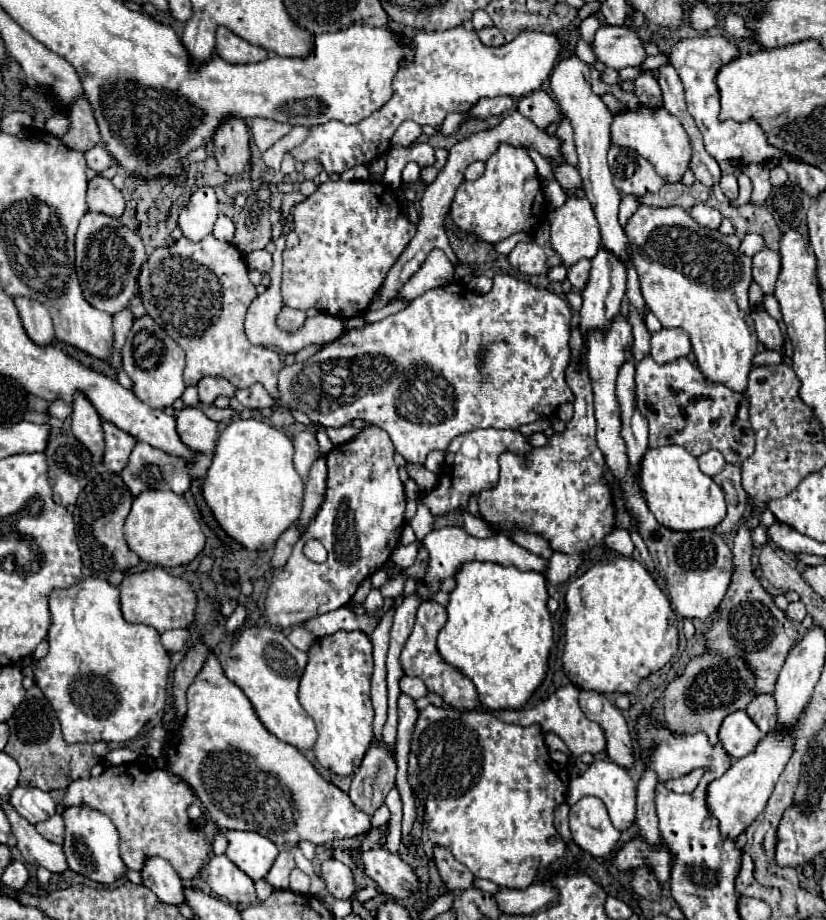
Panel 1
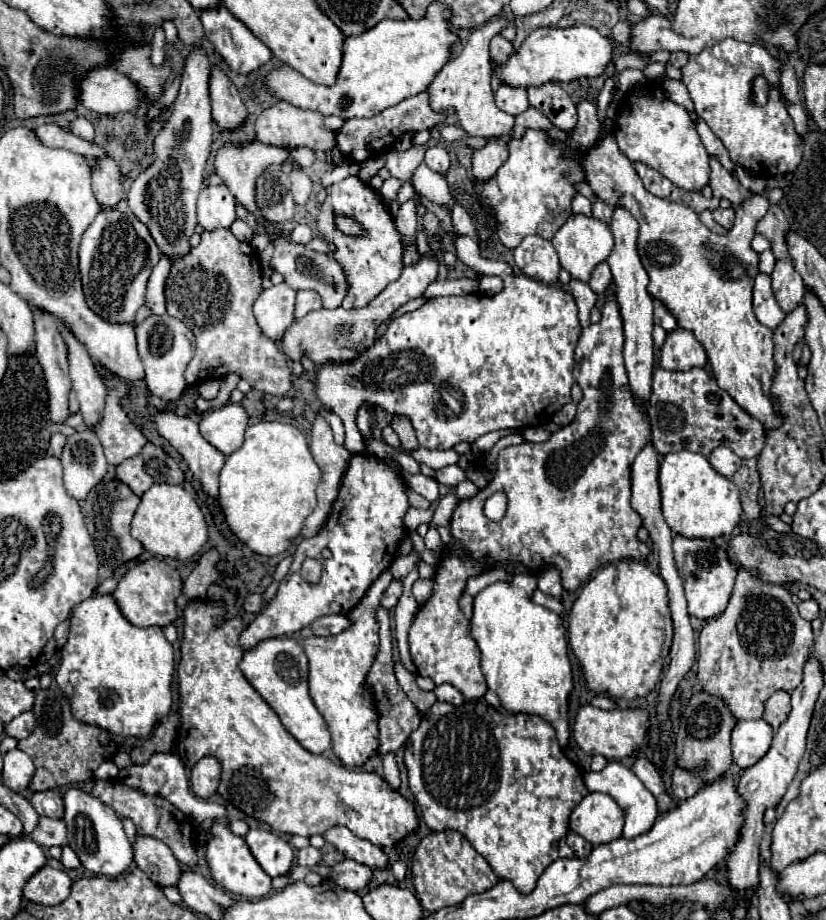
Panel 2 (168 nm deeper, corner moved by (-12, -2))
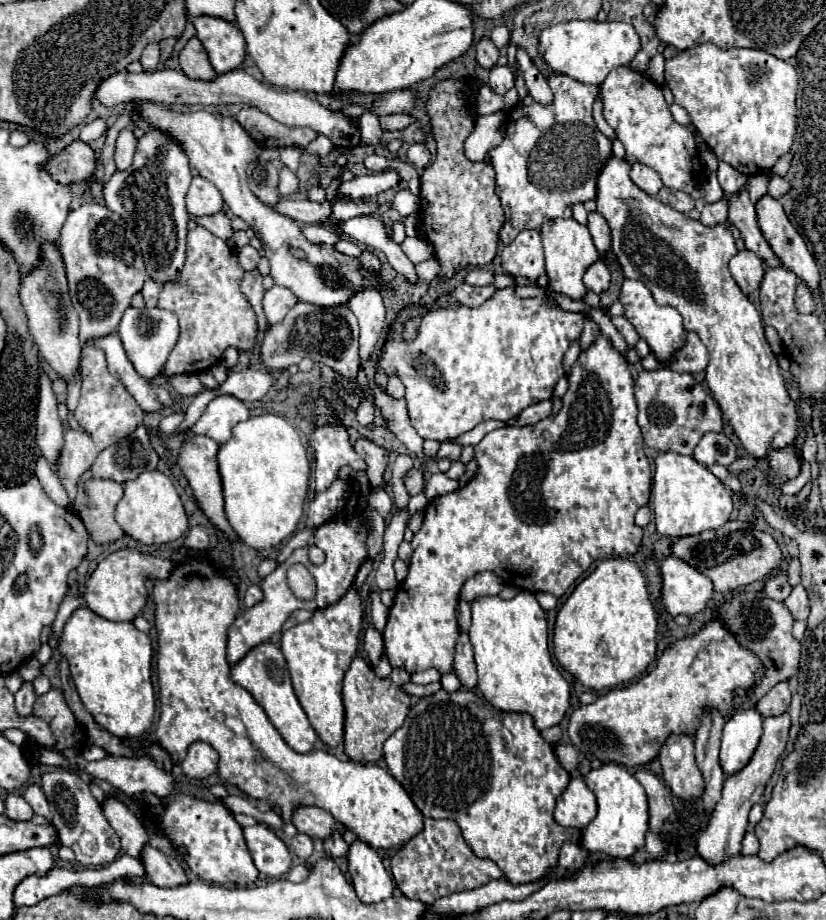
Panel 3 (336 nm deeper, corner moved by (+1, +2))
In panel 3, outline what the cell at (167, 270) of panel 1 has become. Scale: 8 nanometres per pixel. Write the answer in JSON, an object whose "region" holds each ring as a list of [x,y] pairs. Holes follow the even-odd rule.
{"region":[[[202,226],[188,232],[186,264],[176,282],[162,286],[158,302],[160,308],[174,312],[180,320],[178,344],[164,366],[168,374],[200,374],[216,364],[228,346],[238,350],[254,350],[258,346],[256,312],[240,292],[242,276],[244,270],[224,240]]]}

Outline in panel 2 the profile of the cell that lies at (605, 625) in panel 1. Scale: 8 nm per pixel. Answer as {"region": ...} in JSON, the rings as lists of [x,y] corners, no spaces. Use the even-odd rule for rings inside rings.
{"region":[[[635,560],[609,564],[607,568],[597,572],[597,576],[583,586],[579,598],[569,612],[569,646],[573,648],[583,668],[587,686],[597,694],[625,700],[647,696],[661,678],[661,670],[667,662],[671,642],[673,620],[669,612],[665,580],[661,580],[659,574]]]}

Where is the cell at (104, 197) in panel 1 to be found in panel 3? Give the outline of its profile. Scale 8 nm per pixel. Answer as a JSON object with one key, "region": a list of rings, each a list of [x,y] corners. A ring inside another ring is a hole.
{"region":[[[74,140],[64,150],[54,154],[52,160],[48,160],[48,172],[52,172],[52,180],[58,184],[84,182],[94,172],[94,166],[94,152],[82,140]]]}

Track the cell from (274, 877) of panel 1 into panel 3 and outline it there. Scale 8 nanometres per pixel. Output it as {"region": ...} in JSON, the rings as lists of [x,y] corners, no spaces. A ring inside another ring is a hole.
{"region":[[[298,832],[294,838],[290,838],[290,850],[298,856],[298,858],[308,858],[312,854],[312,838],[304,836],[302,832]]]}

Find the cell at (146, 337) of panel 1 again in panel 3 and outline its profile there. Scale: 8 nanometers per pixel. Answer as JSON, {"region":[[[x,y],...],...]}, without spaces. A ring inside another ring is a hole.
{"region":[[[128,308],[122,316],[120,328],[118,328],[118,336],[122,338],[124,350],[128,354],[128,360],[132,362],[132,366],[136,368],[136,372],[148,380],[156,378],[160,374],[160,370],[166,364],[168,354],[172,352],[172,348],[178,342],[178,318],[174,312],[162,310],[162,308]]]}

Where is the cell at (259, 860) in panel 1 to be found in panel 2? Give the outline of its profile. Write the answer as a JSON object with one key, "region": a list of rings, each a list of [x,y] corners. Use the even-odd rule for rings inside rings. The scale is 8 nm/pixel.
{"region":[[[253,828],[247,832],[245,842],[257,864],[271,876],[283,876],[293,864],[293,846],[269,830]]]}

